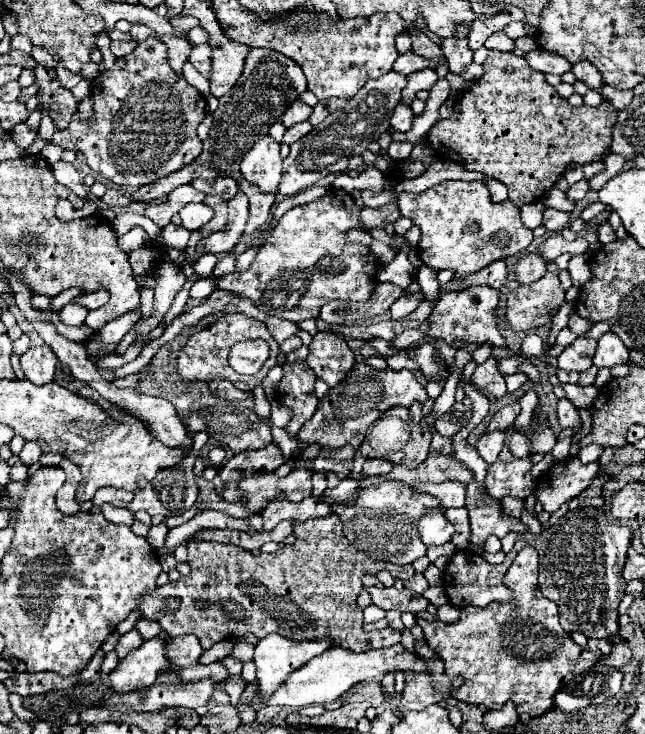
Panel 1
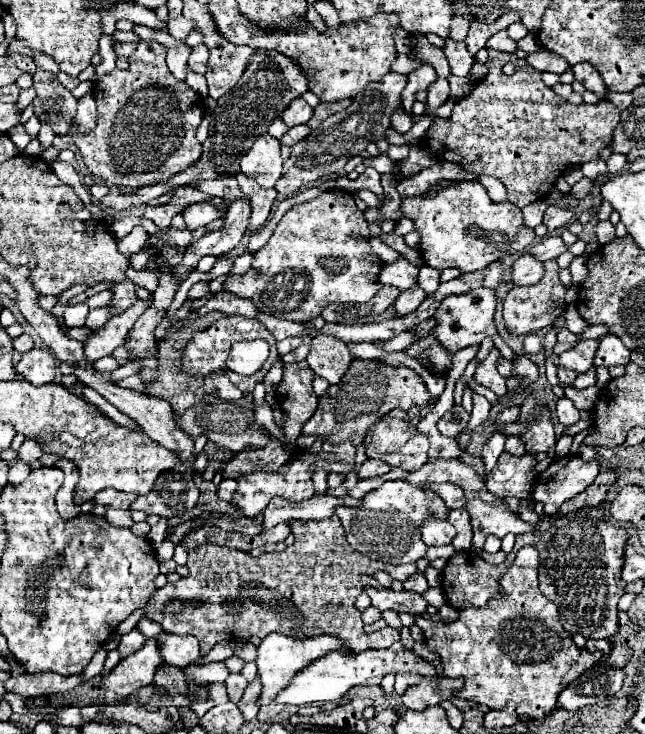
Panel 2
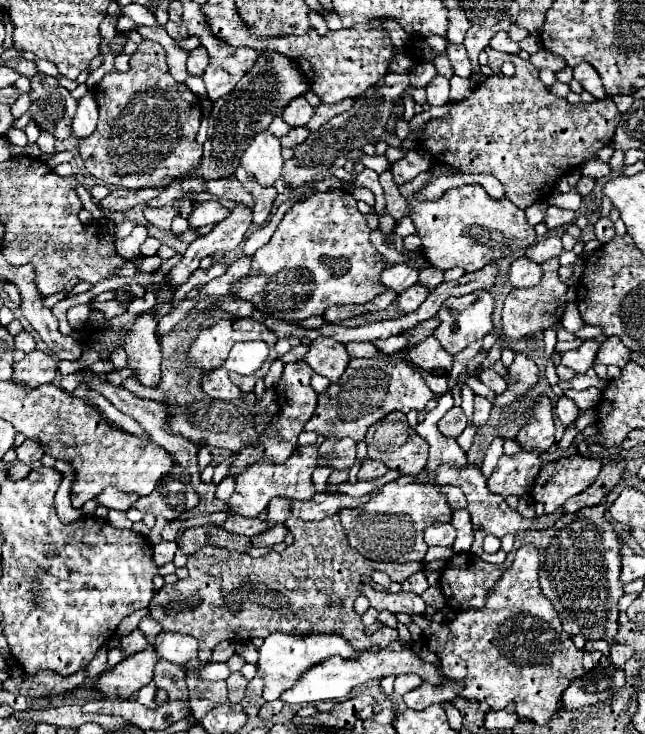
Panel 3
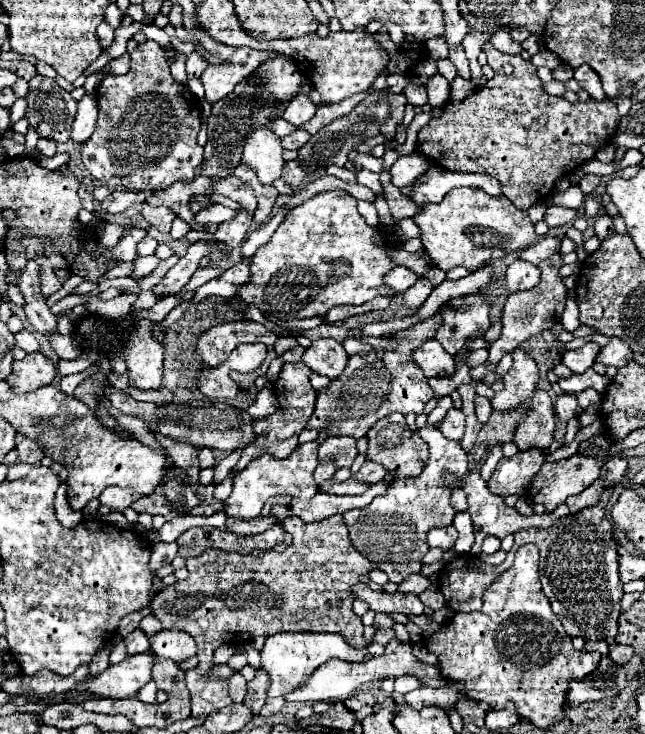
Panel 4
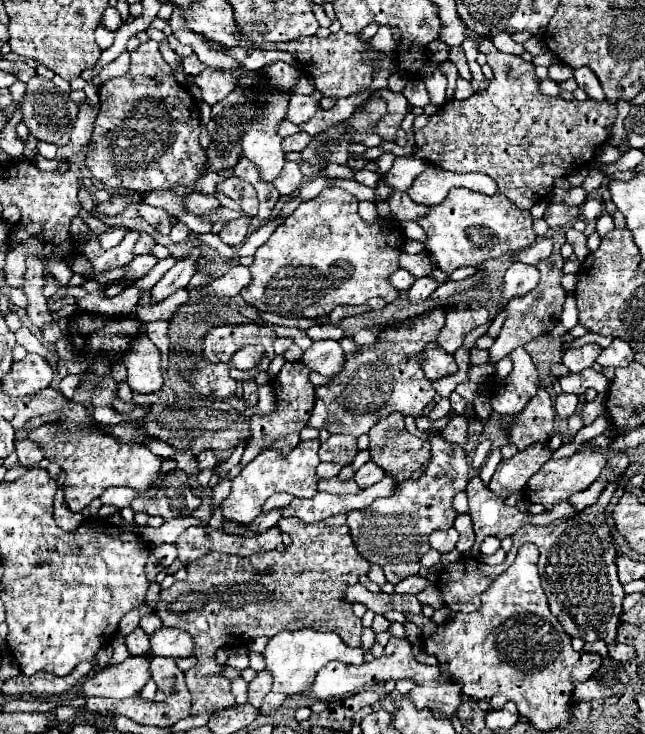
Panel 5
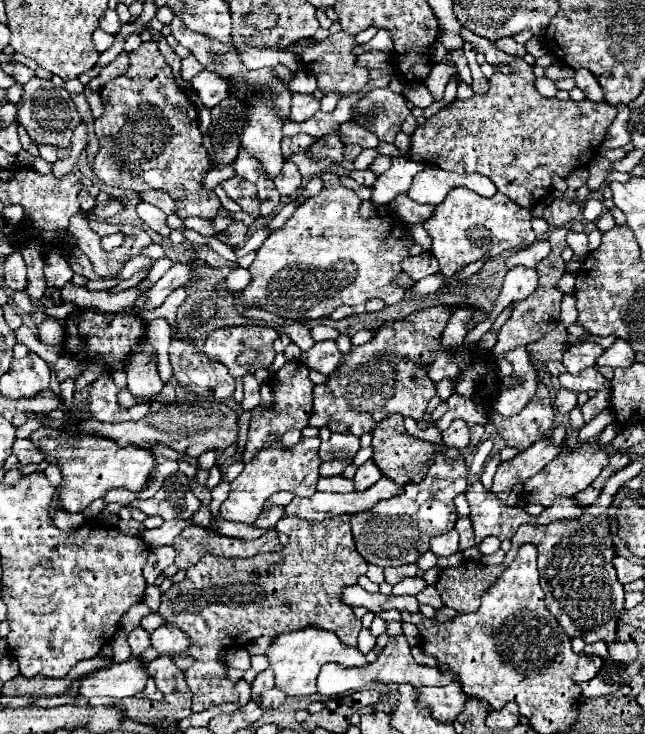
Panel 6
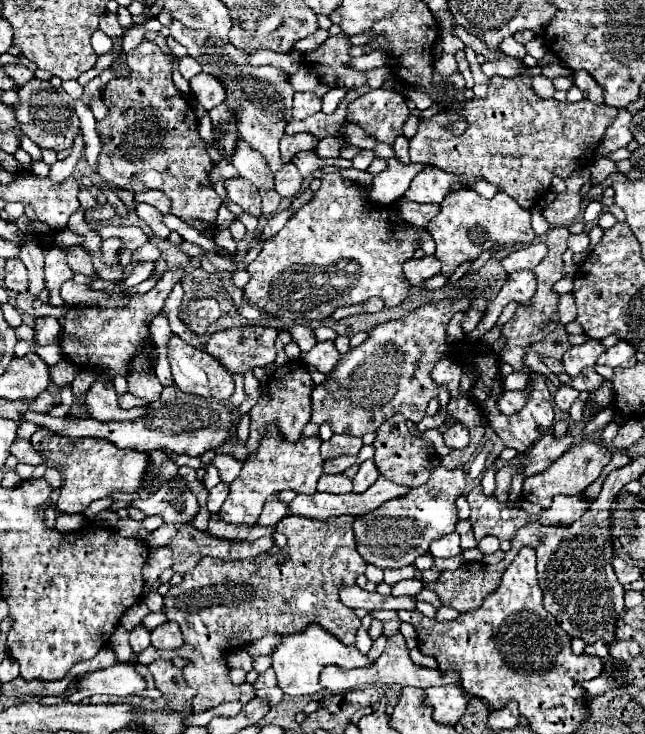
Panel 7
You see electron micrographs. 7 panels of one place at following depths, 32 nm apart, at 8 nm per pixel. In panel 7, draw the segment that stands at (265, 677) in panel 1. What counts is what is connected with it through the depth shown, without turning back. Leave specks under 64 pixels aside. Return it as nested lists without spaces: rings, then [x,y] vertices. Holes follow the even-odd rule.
[[[316,624],[308,626],[306,632],[300,632],[296,636],[294,634],[292,636],[282,636],[282,644],[272,654],[272,668],[276,672],[278,686],[290,696],[306,696],[306,694],[320,692],[322,690],[320,672],[328,664],[334,664],[340,670],[352,670],[352,668],[370,666],[372,660],[368,660],[368,656],[360,654],[356,646],[342,644],[338,638],[332,638],[332,634],[326,634]]]

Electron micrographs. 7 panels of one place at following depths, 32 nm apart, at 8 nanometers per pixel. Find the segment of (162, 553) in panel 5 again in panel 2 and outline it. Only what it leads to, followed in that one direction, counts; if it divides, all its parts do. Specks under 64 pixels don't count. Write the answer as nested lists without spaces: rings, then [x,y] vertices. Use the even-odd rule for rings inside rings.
[[[164,540],[160,546],[156,546],[156,548],[154,548],[154,550],[156,550],[156,562],[162,564],[162,562],[170,560],[170,558],[174,556],[174,548],[176,548],[176,544],[170,542],[170,540]]]

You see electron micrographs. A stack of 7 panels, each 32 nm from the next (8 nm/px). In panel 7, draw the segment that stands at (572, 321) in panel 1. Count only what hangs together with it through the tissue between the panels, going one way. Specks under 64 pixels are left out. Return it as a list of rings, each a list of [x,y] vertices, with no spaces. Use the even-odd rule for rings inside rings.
[[[562,294],[558,300],[558,314],[560,314],[560,322],[568,324],[572,320],[576,320],[576,306],[574,306],[574,298],[572,294]]]

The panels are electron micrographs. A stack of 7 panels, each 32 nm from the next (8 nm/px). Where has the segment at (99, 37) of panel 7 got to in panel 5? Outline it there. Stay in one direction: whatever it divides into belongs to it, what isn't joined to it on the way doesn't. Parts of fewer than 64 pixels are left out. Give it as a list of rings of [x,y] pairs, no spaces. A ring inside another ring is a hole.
[[[98,28],[98,30],[94,32],[94,40],[96,40],[96,46],[98,46],[100,50],[106,50],[106,48],[110,48],[112,32],[106,30],[106,28]]]

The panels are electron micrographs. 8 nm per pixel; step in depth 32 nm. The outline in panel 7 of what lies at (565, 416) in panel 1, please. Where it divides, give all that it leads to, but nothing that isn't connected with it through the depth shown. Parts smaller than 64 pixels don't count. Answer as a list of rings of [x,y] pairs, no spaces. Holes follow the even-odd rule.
[[[560,384],[560,386],[558,386],[558,392],[554,394],[554,402],[556,402],[556,406],[558,406],[560,410],[568,410],[578,396],[580,396],[578,390],[574,390],[572,386]]]

